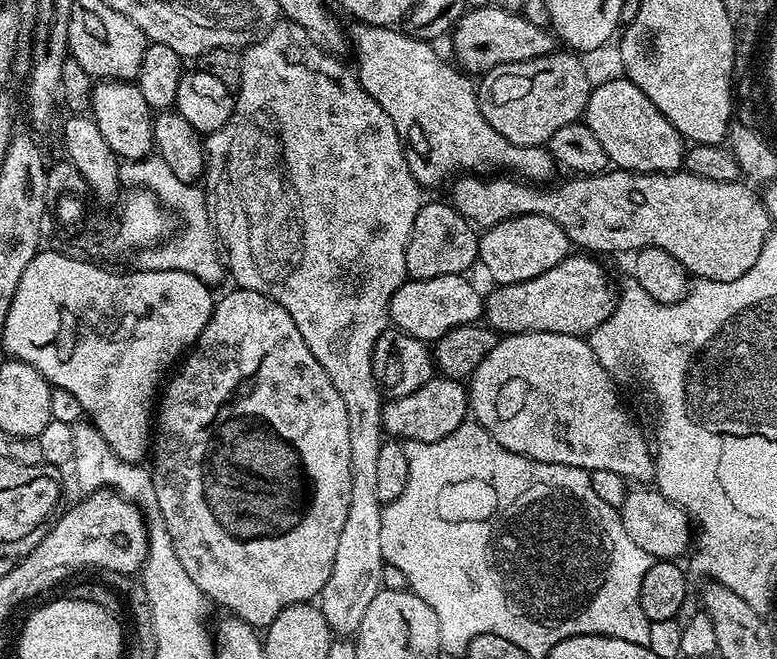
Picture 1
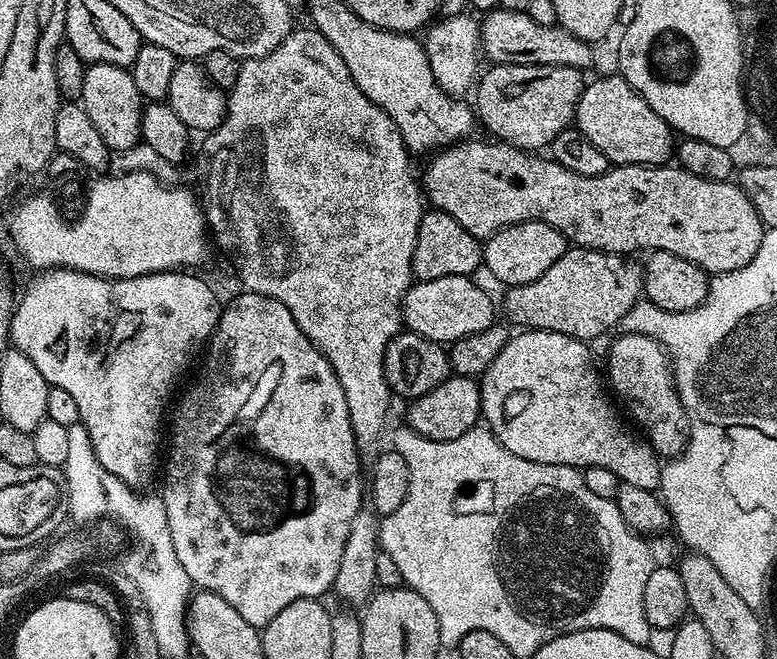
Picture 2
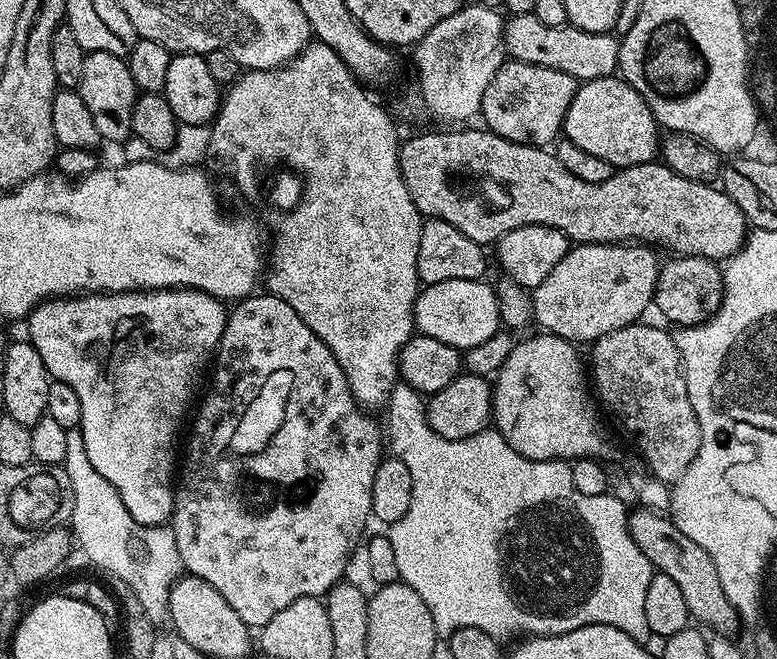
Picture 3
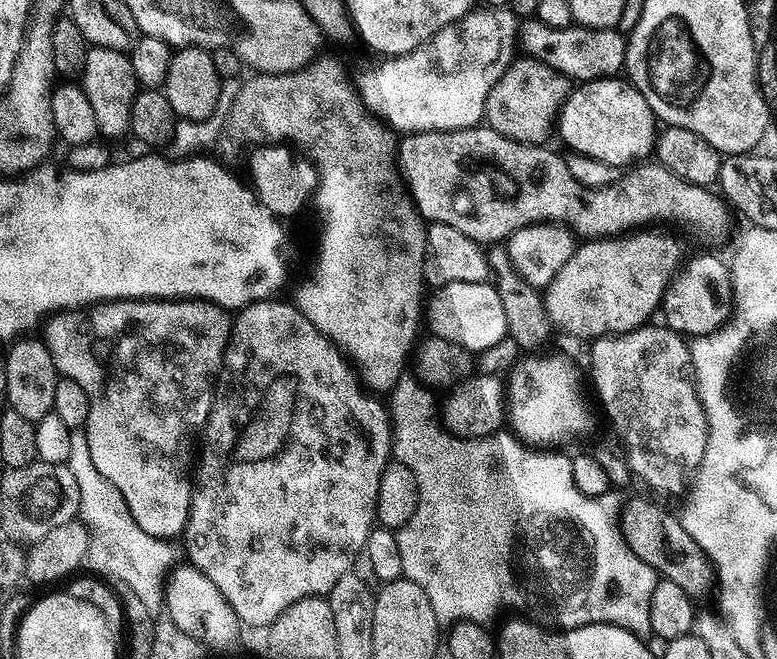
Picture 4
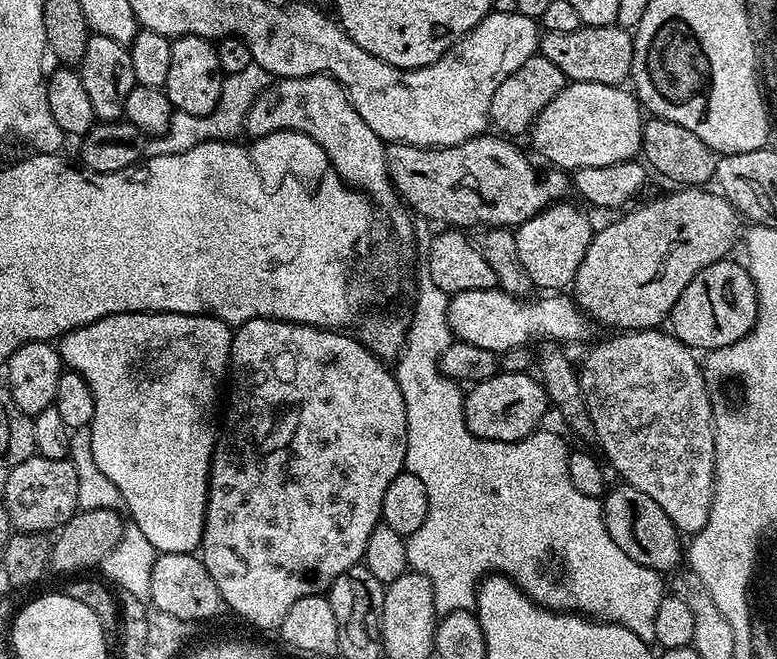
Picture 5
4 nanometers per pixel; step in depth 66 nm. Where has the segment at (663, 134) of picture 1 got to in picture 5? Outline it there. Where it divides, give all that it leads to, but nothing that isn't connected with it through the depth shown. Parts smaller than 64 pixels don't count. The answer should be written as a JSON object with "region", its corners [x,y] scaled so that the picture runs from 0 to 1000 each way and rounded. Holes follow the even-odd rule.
{"region":[[[770,124],[727,126],[726,135],[685,187],[685,219],[707,250],[722,258],[790,252],[825,229],[826,159],[807,132]]]}

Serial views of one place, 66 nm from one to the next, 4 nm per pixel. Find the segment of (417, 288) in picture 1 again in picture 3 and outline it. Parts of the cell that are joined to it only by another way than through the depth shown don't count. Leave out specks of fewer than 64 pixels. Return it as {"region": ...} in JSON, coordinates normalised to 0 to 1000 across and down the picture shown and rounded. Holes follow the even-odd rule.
{"region":[[[584,422],[579,428],[542,436],[541,448],[535,451],[534,502],[543,510],[564,513],[564,519],[574,519],[574,525],[593,531],[620,525],[620,519],[646,498],[637,436],[632,429],[623,429],[622,423]]]}

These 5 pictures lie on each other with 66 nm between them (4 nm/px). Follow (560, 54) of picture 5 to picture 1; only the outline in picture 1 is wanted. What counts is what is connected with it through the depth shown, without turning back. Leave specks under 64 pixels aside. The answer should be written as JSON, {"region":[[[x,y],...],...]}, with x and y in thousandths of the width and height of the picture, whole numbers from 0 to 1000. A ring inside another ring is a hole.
{"region":[[[641,11],[610,12],[593,24],[579,59],[587,71],[586,96],[598,111],[622,112],[642,97],[677,94],[717,77],[718,61],[705,42],[694,42],[668,18],[653,18]]]}

